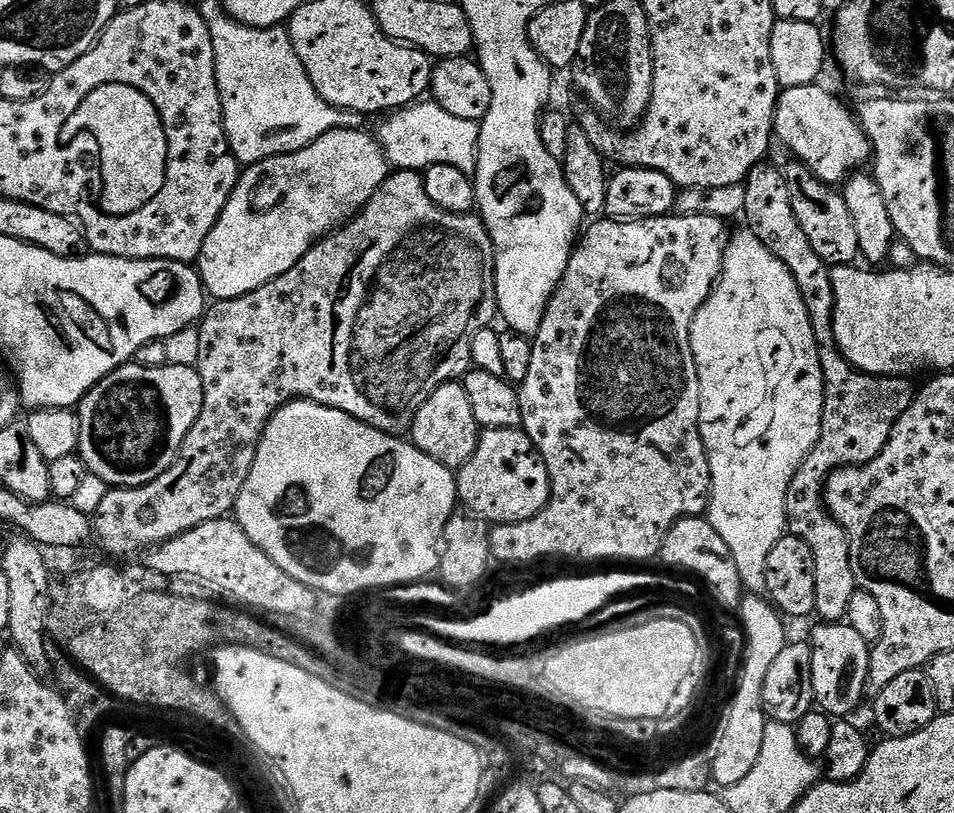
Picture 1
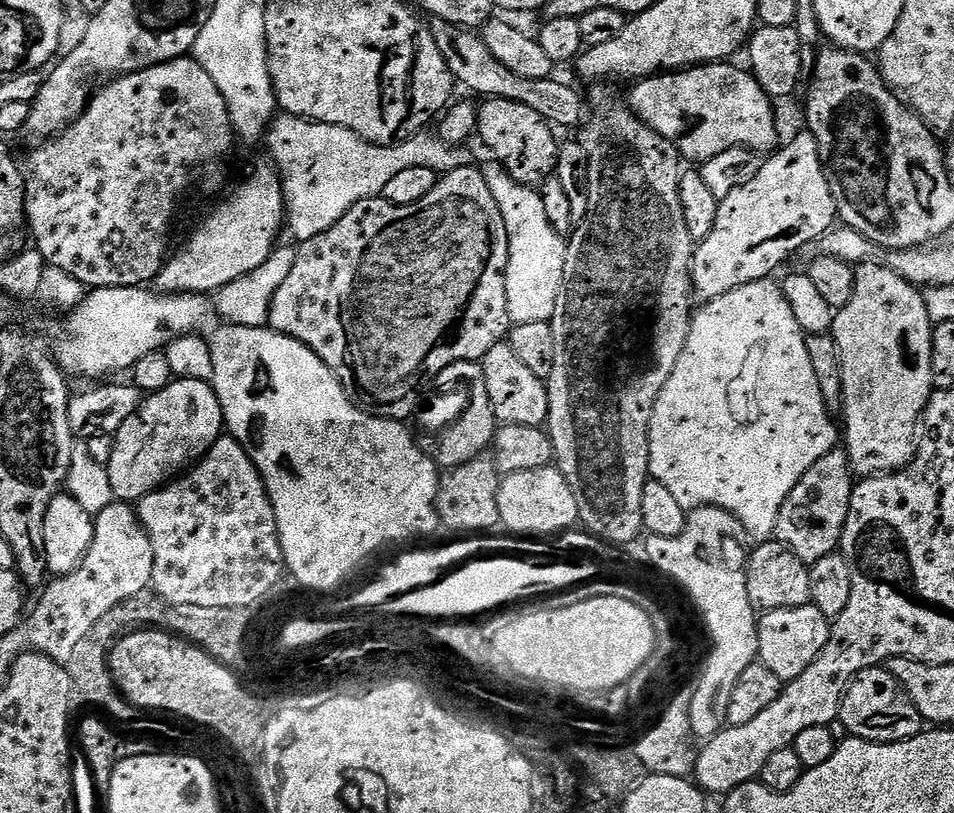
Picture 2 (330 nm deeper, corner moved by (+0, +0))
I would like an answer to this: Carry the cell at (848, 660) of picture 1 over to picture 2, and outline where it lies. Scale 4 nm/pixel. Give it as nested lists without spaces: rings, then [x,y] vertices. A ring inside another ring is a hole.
[[[814,605],[798,606],[786,610],[765,612],[759,617],[756,625],[758,630],[758,660],[759,663],[770,666],[773,674],[785,682],[806,674],[806,666],[822,654],[826,642],[830,638],[832,625]]]

